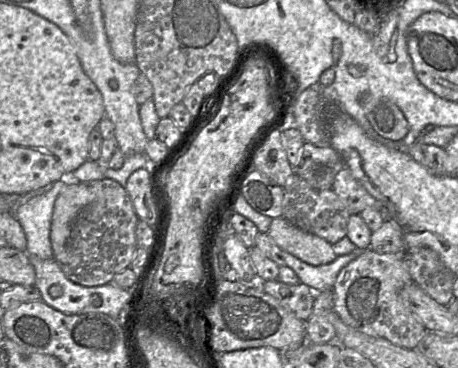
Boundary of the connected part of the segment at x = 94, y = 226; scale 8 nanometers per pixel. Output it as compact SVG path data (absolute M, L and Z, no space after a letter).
M117 181L84 182L93 189L93 200L78 213L58 264L66 277L85 287L108 284L113 277L128 268L138 247L136 225L138 216L126 188Z

